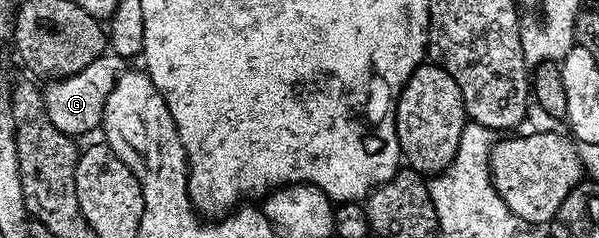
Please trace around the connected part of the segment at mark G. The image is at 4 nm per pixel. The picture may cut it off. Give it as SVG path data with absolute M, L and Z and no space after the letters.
M106 54L95 58L91 66L83 66L83 70L75 74L50 79L46 83L49 85L44 85L43 88L47 118L59 131L66 132L68 136L74 138L80 138L84 132L98 131L101 128L107 94L111 94L115 82L126 68L126 61L120 56Z

